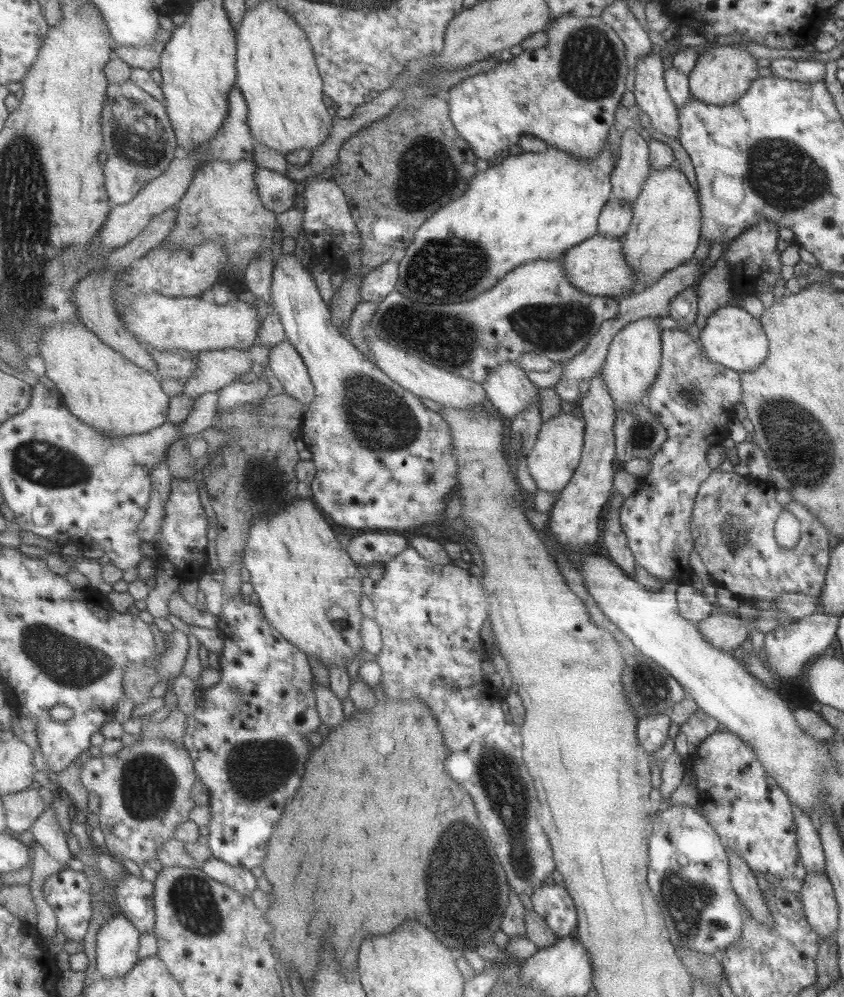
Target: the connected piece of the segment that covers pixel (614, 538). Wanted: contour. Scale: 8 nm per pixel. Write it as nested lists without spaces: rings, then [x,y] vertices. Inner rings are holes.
[[[615,492],[610,498],[608,513],[604,523],[604,547],[608,557],[615,562],[624,573],[636,580],[635,555],[629,548],[623,524],[620,523],[620,508],[624,504],[624,496]]]

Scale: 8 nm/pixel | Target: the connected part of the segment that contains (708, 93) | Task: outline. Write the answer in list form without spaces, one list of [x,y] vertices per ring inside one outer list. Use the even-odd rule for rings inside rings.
[[[710,45],[707,51],[704,51],[696,62],[696,66],[688,74],[690,96],[692,99],[698,99],[708,104],[726,105],[736,103],[738,99],[744,96],[745,92],[750,89],[752,82],[757,80],[758,65],[756,65],[756,58],[738,45]]]

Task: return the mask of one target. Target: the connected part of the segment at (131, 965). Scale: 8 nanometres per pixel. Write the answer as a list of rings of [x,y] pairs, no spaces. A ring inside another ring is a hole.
[[[122,912],[115,914],[98,932],[97,975],[126,977],[141,961],[142,931]]]

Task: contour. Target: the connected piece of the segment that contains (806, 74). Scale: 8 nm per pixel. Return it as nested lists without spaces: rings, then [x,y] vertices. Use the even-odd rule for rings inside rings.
[[[780,58],[771,60],[770,68],[772,75],[785,78],[787,80],[796,80],[797,82],[824,81],[826,76],[826,65],[822,61],[808,59]]]

